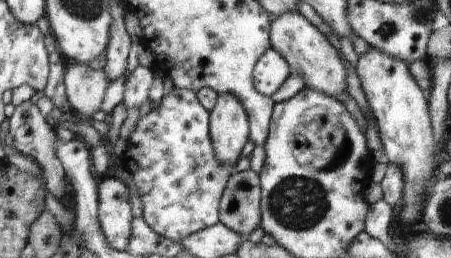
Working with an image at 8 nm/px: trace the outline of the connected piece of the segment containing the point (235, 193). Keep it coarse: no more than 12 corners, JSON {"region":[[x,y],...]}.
{"region":[[235,171],[220,223],[249,238],[260,227],[260,177]]}

